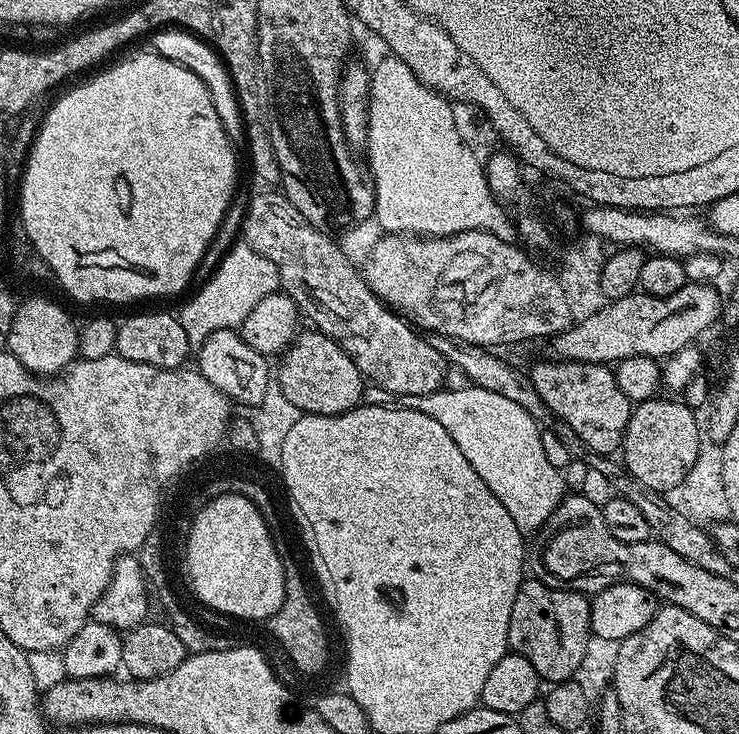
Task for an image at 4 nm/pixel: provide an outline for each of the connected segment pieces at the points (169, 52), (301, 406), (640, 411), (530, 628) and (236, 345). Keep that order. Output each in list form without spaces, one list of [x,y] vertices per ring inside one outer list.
[[[179,26],[161,27],[151,33],[151,40],[151,51],[157,52],[159,56],[166,58],[170,62],[182,65],[186,70],[198,74],[198,78],[202,78],[202,82],[208,87],[208,93],[214,102],[216,113],[226,130],[228,139],[233,142],[243,141],[246,136],[246,129],[240,110],[240,100],[236,96],[236,88],[232,85],[232,74],[228,71],[228,67],[223,60],[220,59],[220,55],[216,53],[215,48],[207,40],[201,40],[193,32],[189,32]]]
[[[319,330],[301,331],[292,345],[279,357],[279,395],[289,400],[301,413],[313,416],[337,416],[361,403],[366,381],[358,366],[328,335]]]
[[[653,398],[637,403],[630,414],[630,422],[624,431],[623,467],[644,488],[665,494],[679,485],[699,456],[702,424],[696,421],[697,413],[687,408],[679,399]]]
[[[528,578],[520,585],[518,598],[514,598],[514,610],[510,610],[508,646],[511,651],[526,658],[526,662],[530,662],[530,666],[534,666],[541,681],[561,684],[564,680],[573,679],[578,666],[581,665],[591,630],[590,600],[585,593],[570,592],[566,588],[551,588],[540,580]]]
[[[227,328],[210,334],[206,342],[198,346],[197,352],[200,353],[194,361],[195,367],[204,375],[206,382],[210,382],[210,386],[214,386],[223,396],[227,396],[233,405],[255,406],[270,396],[270,390],[268,390],[269,357],[258,354],[254,346],[250,346],[242,339],[239,331]]]

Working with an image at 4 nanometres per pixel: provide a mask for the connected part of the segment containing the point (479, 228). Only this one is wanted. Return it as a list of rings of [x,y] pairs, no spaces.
[[[387,59],[371,69],[366,164],[376,188],[375,223],[380,223],[388,234],[453,236],[459,232],[492,232],[498,238],[511,241],[514,236],[513,221],[508,221],[507,214],[500,209],[501,201],[492,195],[481,157],[472,156],[471,150],[464,148],[464,136],[456,125],[453,105],[448,97],[425,86],[414,70],[406,66],[406,62]]]

